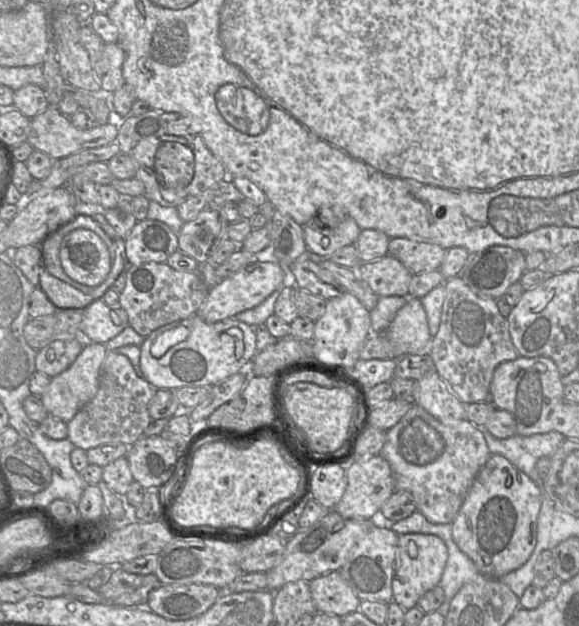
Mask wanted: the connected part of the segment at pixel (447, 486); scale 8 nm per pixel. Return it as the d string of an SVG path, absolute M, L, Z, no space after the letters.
M413 403L400 421L386 431L386 440L379 455L390 465L394 491L409 491L415 499L417 511L428 521L446 524L453 522L491 453L483 428L468 419L442 423Z

